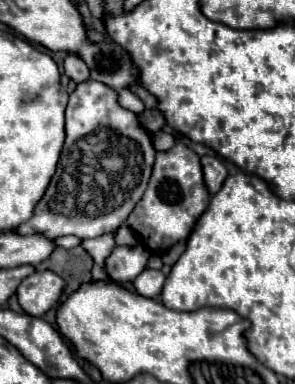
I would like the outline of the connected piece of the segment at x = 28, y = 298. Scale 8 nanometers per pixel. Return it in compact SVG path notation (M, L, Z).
M36 271L26 277L18 287L18 301L32 317L42 317L48 309L60 303L66 281L52 271Z

